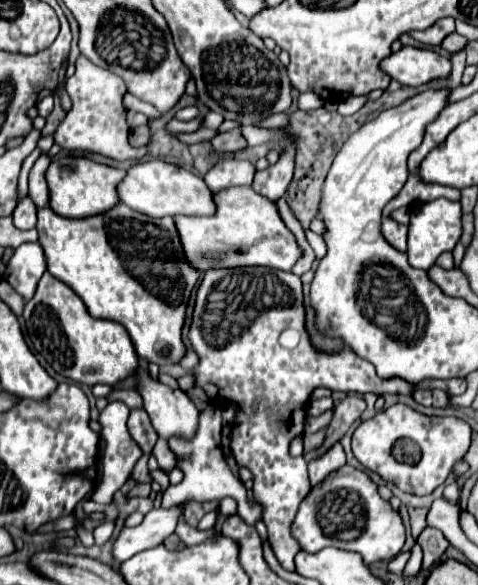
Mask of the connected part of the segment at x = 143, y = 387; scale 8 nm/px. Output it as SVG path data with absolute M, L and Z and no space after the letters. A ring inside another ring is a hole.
M137 368L137 392L143 398L143 408L151 418L153 428L161 438L189 438L197 428L199 410L179 388L169 388L153 380L149 370Z

